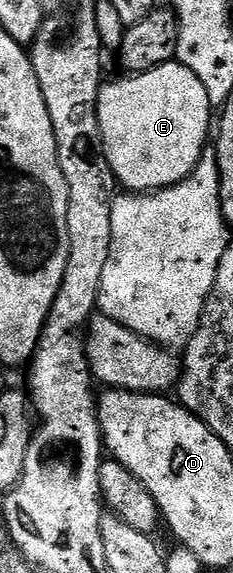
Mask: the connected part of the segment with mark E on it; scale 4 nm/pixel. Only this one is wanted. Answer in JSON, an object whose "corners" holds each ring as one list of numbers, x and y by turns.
{"corners":[[172,61,152,71,132,74,116,83,104,82,99,92,99,124,107,145,109,165,118,186,131,193,160,191,190,177,208,146,207,134,213,131,213,108,204,85,189,68]]}

